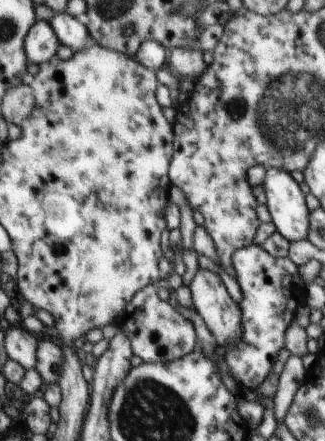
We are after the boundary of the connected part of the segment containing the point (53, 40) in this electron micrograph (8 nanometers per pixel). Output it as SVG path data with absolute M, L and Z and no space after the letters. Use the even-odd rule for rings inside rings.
M39 20L28 33L25 49L32 63L43 65L58 55L61 45L60 37L49 21Z

